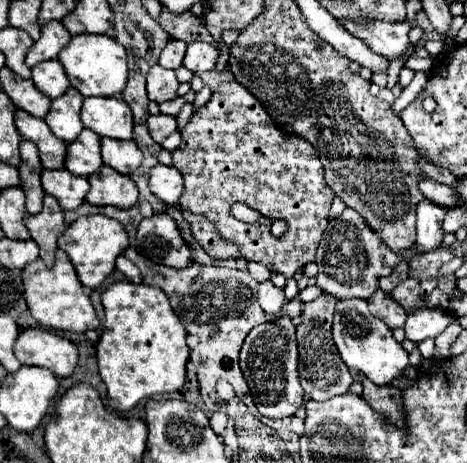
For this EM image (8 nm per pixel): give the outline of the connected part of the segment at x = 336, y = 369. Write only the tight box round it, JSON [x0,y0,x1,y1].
[296,293,354,401]

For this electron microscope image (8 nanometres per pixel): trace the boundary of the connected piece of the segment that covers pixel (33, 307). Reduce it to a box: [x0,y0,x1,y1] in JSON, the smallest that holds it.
[22,251,100,333]

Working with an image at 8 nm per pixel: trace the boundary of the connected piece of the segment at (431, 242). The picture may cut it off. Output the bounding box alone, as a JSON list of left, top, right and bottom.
[416,201,446,253]

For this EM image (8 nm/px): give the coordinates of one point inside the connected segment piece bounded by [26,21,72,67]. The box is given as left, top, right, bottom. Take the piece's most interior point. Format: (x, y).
(54, 38)

